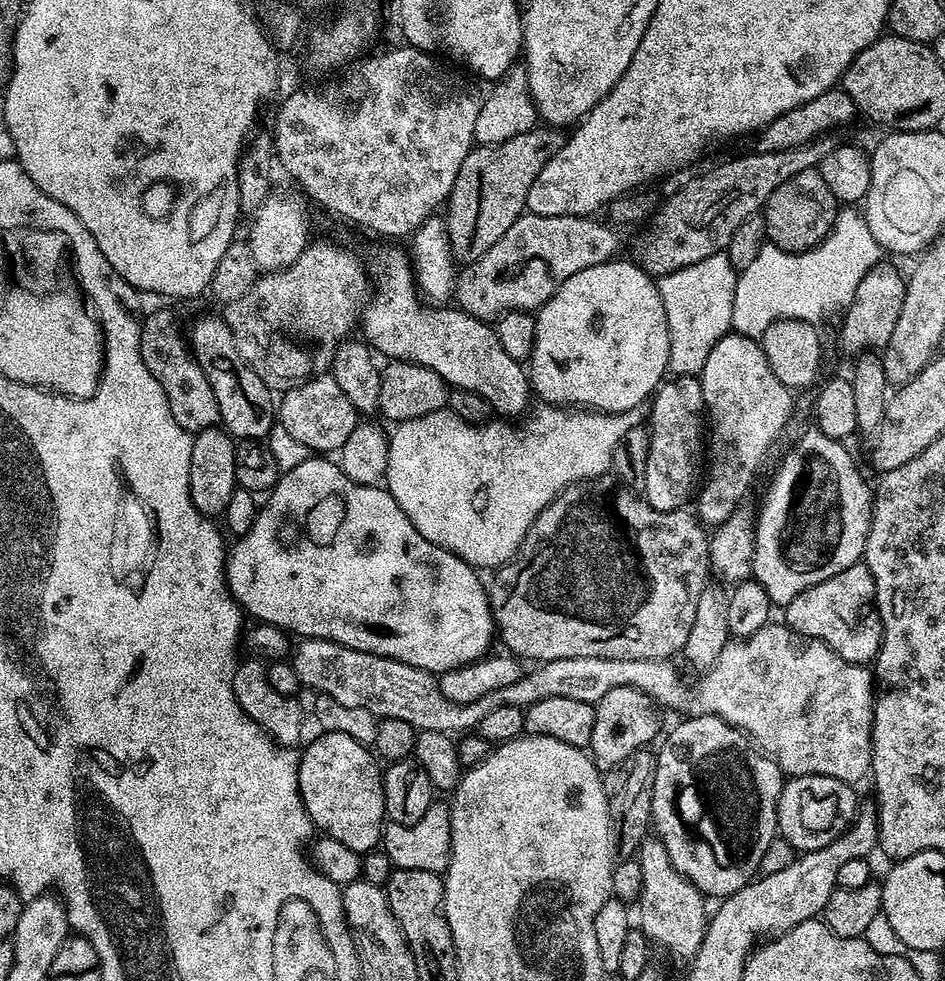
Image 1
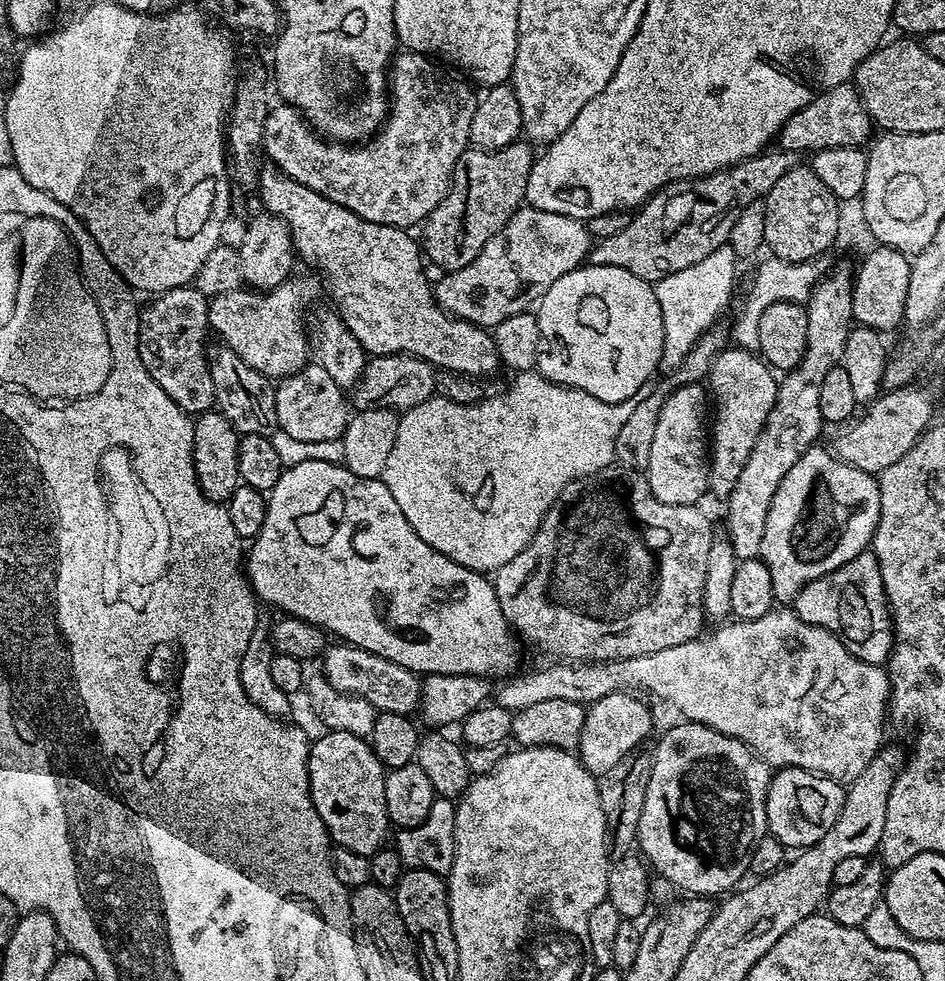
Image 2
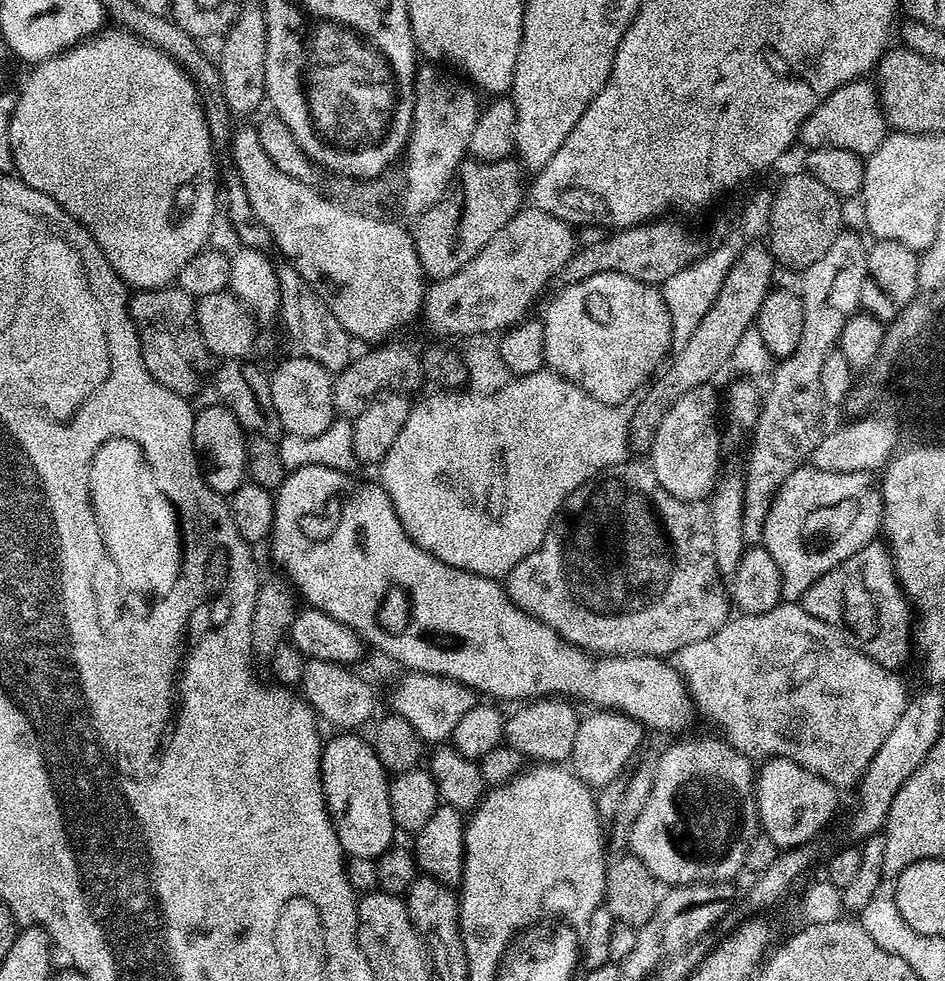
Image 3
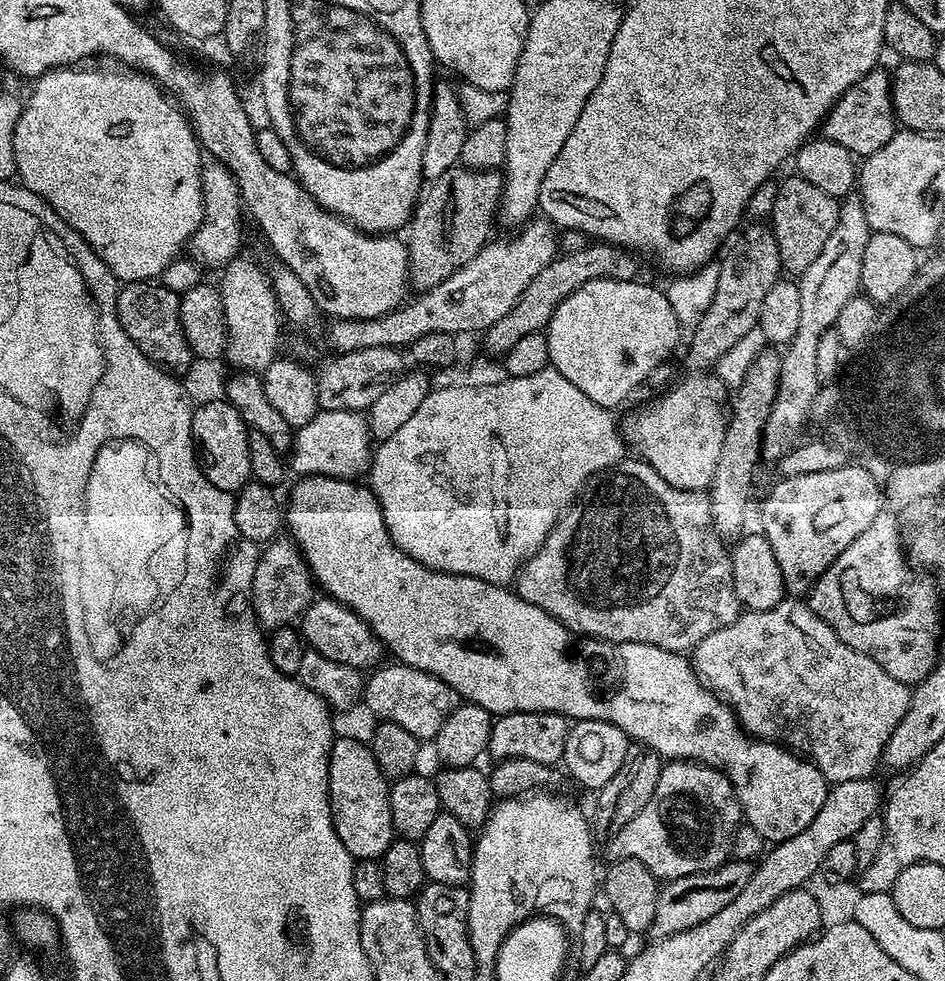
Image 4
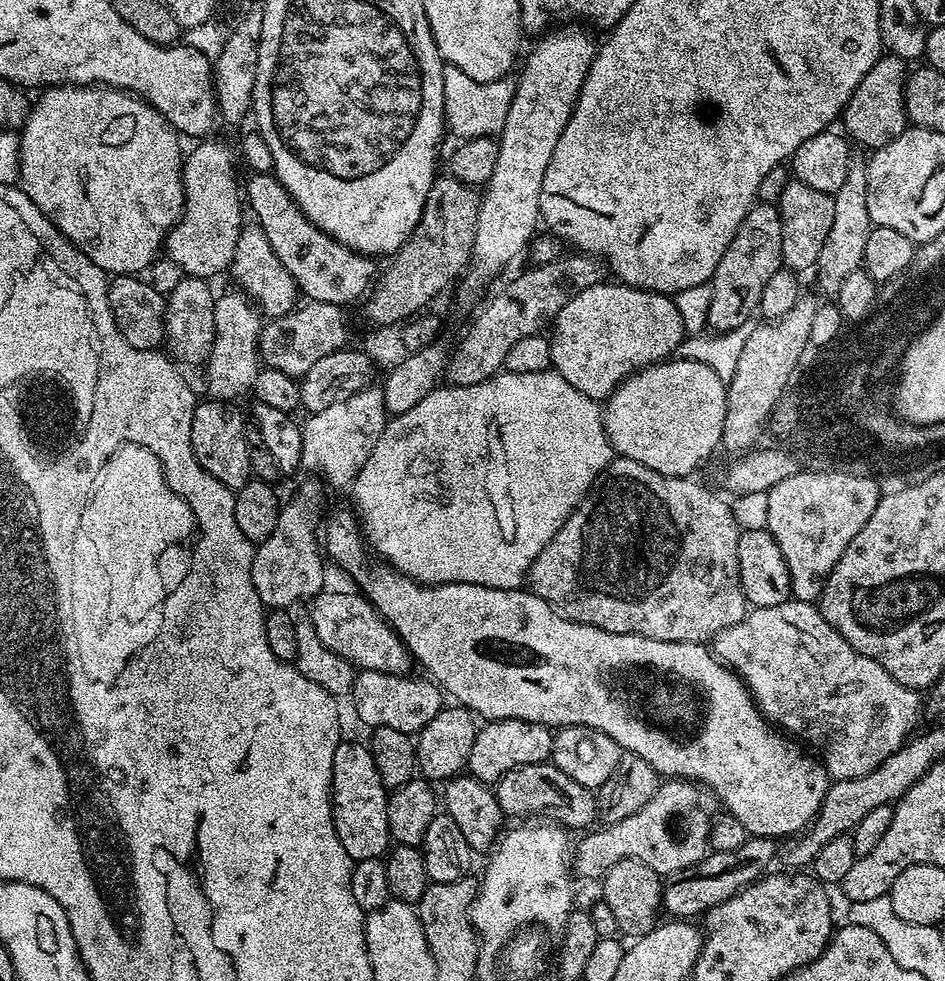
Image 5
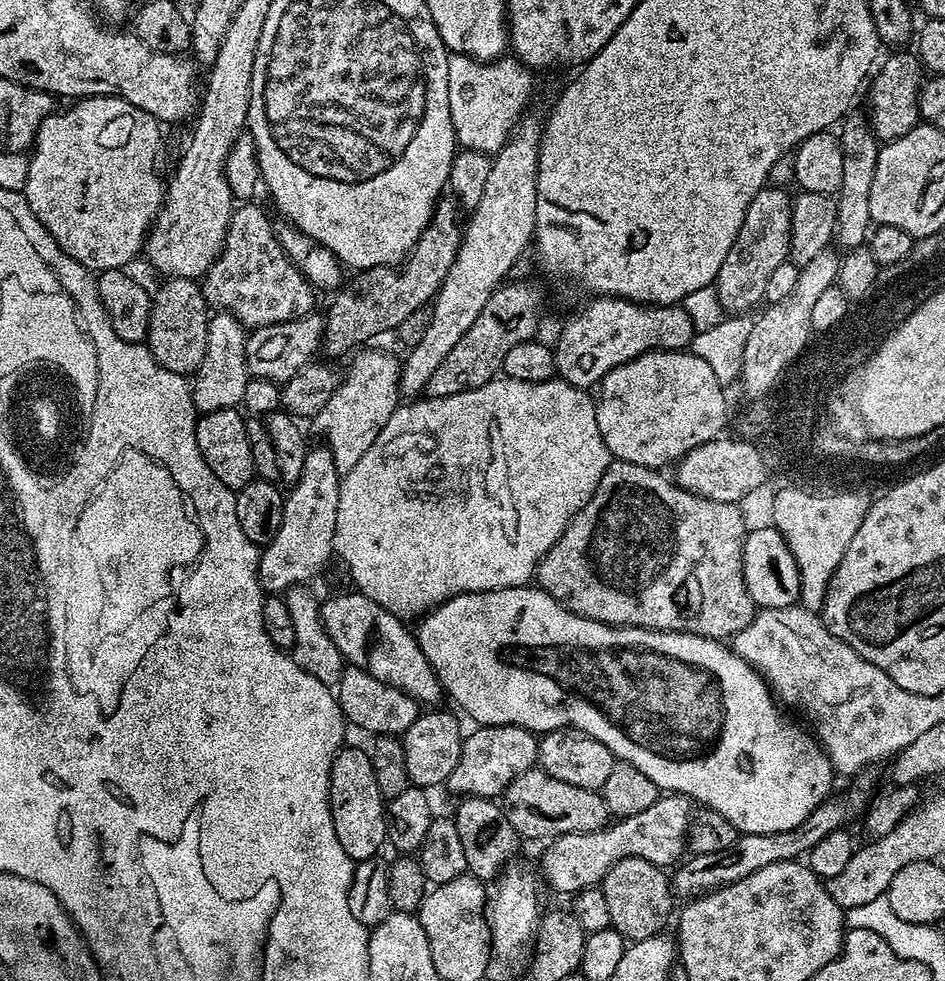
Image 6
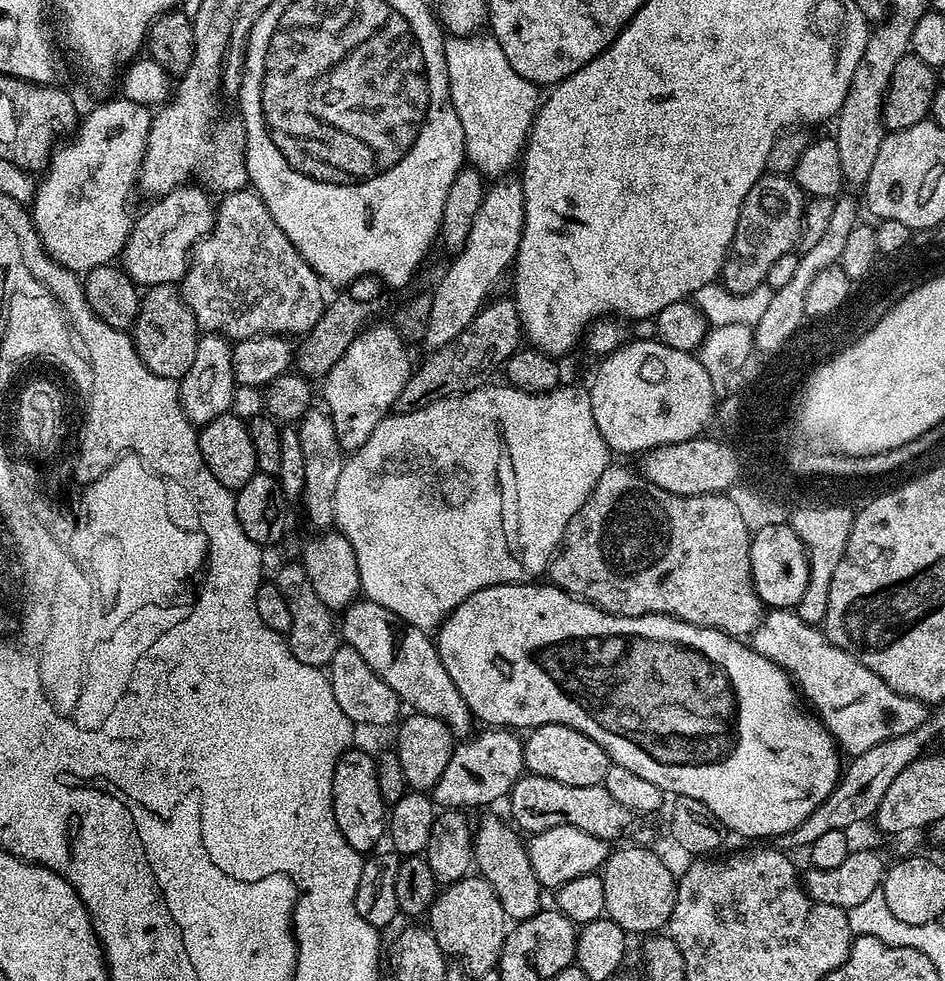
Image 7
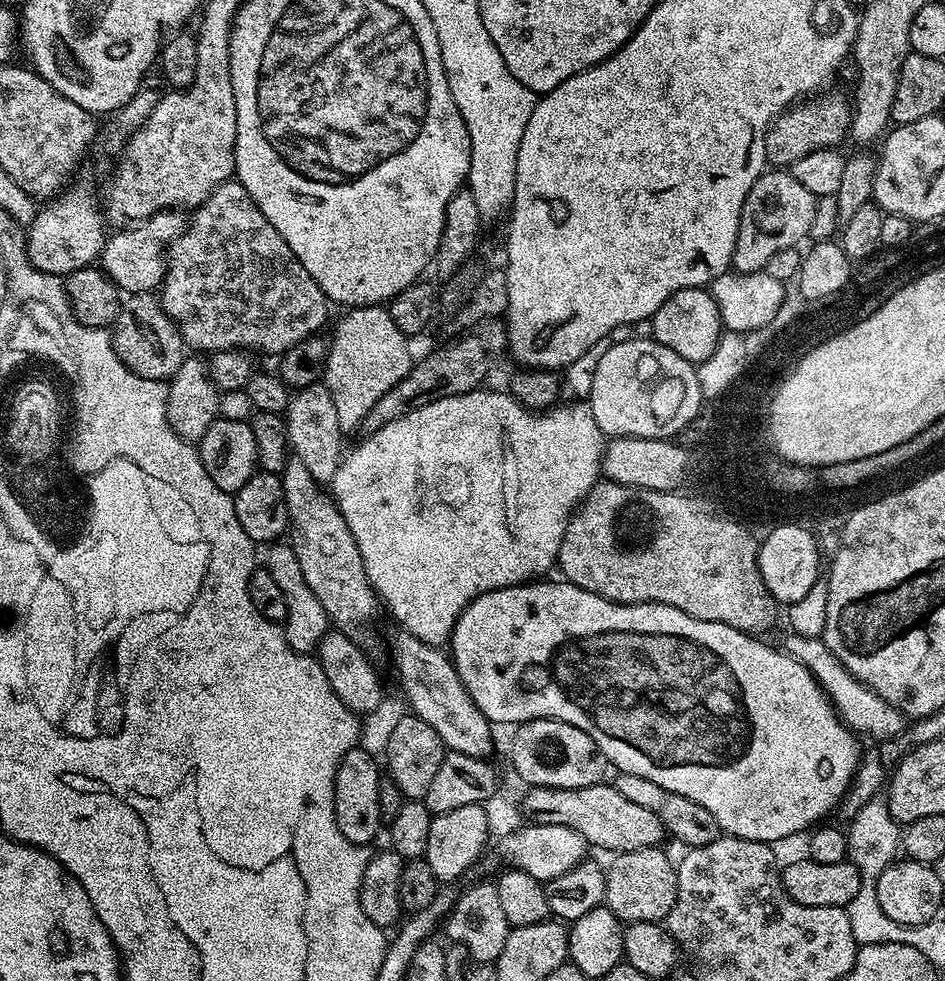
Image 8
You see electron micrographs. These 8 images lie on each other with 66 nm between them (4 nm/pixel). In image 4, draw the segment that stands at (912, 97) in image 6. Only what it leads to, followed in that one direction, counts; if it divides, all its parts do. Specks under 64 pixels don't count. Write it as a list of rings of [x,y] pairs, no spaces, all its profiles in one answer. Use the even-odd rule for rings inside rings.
[[[877,66],[858,82],[854,82],[854,86],[850,86],[850,90],[846,90],[846,94],[842,94],[842,98],[828,112],[822,125],[823,139],[838,142],[838,146],[846,146],[846,150],[850,150],[857,158],[867,158],[882,150],[882,146],[886,146],[886,142],[890,142],[892,135],[898,131],[896,110],[892,105],[892,77],[882,69],[883,67]]]

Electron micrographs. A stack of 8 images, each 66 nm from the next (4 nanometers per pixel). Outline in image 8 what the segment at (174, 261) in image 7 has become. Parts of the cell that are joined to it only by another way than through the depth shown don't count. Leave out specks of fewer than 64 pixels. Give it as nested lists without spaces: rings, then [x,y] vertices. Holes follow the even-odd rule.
[[[180,210],[159,212],[135,226],[121,227],[105,239],[99,267],[116,283],[121,293],[156,292],[164,283],[168,248],[184,233],[185,227],[186,216]]]

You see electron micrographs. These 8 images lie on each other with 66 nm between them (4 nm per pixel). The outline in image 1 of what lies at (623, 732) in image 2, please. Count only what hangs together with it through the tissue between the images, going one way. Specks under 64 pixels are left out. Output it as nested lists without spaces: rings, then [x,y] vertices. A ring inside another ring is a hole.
[[[618,686],[618,690],[610,690],[610,694],[605,694],[594,707],[596,714],[590,755],[601,770],[618,767],[623,760],[630,758],[630,754],[641,751],[656,735],[661,735],[660,716],[656,713],[658,705],[642,690]]]

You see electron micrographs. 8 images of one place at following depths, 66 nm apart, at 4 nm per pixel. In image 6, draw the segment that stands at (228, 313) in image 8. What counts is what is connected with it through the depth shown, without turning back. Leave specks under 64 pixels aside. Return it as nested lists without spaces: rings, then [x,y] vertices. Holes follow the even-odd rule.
[[[256,202],[241,203],[233,211],[224,248],[203,275],[202,289],[209,309],[228,312],[248,330],[309,315],[317,296],[311,282],[282,250],[273,221],[268,221]]]

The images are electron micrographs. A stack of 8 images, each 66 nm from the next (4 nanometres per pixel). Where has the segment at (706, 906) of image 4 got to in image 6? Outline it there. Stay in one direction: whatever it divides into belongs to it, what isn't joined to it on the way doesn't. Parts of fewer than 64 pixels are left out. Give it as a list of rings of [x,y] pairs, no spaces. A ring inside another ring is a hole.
[[[868,770],[859,773],[852,782],[856,784],[850,785],[841,796],[829,795],[808,815],[806,822],[802,822],[794,830],[782,830],[774,834],[740,834],[737,835],[734,846],[726,846],[726,850],[717,850],[715,854],[693,855],[688,858],[692,860],[685,859],[675,869],[677,872],[671,873],[673,893],[677,897],[684,896],[683,898],[703,896],[705,892],[713,892],[722,886],[738,882],[738,878],[746,878],[746,874],[754,874],[754,870],[760,870],[762,866],[770,866],[770,862],[800,860],[811,848],[818,846],[818,842],[822,842],[826,834],[851,825],[851,820],[859,821],[863,817],[870,803],[868,791],[872,788],[872,774]]]

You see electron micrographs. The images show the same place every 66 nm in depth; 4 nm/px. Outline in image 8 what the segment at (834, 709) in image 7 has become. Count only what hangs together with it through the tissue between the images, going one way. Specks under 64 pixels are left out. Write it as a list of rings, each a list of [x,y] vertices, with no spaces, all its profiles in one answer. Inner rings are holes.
[[[795,634],[789,637],[786,645],[788,655],[802,662],[802,666],[806,666],[810,674],[814,674],[816,681],[824,687],[824,693],[836,705],[836,713],[853,732],[861,737],[873,736],[876,742],[883,742],[904,731],[906,727],[904,713],[890,706],[890,702],[883,700],[867,684],[854,678],[854,674],[850,674],[850,670],[846,670],[846,666],[842,666],[842,662],[838,662],[836,655],[824,645],[823,639],[802,638]]]

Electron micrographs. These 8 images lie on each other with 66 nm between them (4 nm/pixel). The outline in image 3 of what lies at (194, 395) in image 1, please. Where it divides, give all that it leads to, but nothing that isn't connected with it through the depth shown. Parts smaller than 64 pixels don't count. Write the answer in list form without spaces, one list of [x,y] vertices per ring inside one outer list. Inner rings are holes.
[[[177,286],[136,290],[128,301],[128,313],[140,335],[140,352],[146,370],[166,390],[192,398],[203,386],[210,363],[196,321],[196,300]]]

